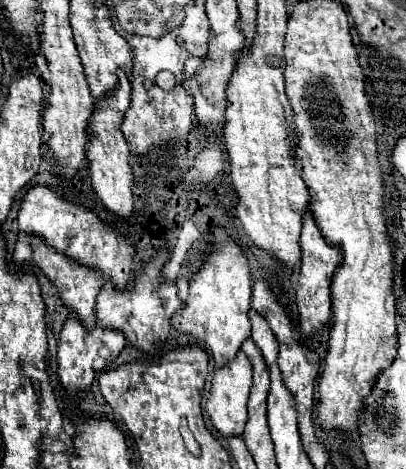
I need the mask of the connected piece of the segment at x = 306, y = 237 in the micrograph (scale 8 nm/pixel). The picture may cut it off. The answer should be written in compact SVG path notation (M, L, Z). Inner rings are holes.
M304 213L300 249L302 249L302 265L300 265L298 287L296 287L296 305L300 311L300 327L304 335L312 335L320 331L322 325L330 319L330 283L332 283L336 267L340 265L342 253L338 247L328 245L324 241L318 225L314 223L312 213Z

